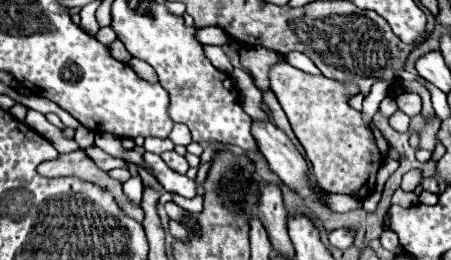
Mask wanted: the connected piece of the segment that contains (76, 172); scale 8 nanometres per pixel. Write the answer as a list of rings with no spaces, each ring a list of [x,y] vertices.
[[[81,150],[69,152],[69,154],[61,154],[59,158],[49,160],[49,162],[41,162],[37,166],[37,172],[41,176],[75,176],[79,180],[87,180],[91,184],[99,184],[99,186],[103,186],[103,190],[107,190],[107,192],[113,194],[115,202],[119,204],[119,208],[127,216],[131,216],[137,222],[143,220],[143,210],[139,206],[131,204],[125,198],[125,194],[121,190],[121,182],[109,178],[109,174],[103,172],[103,170],[99,170],[95,166],[95,162],[85,152],[81,152]]]

